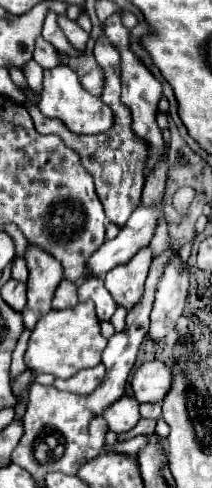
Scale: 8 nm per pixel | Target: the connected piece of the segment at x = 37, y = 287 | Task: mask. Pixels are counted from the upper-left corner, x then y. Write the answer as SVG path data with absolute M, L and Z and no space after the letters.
M28 246L24 258L30 274L26 282L28 302L22 310L22 320L24 320L24 328L32 330L34 324L52 310L54 292L64 276L58 260L54 260L52 256L46 256L46 252L42 252L40 248Z

